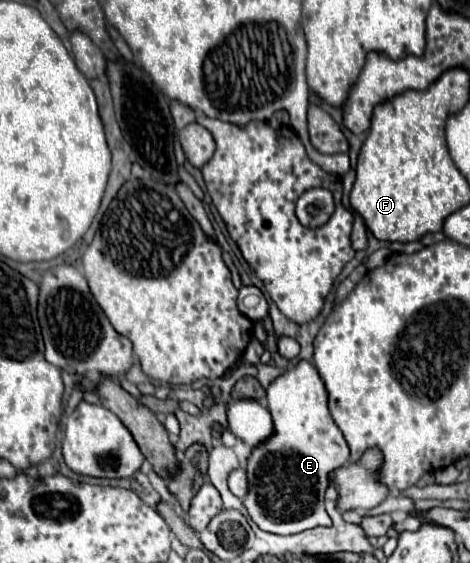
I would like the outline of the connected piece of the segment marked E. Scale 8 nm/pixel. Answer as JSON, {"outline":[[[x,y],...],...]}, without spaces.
{"outline":[[[301,360],[295,368],[283,372],[269,384],[267,402],[273,416],[273,434],[253,448],[245,464],[247,496],[243,506],[249,518],[261,530],[279,536],[331,524],[325,510],[325,492],[331,484],[331,472],[349,462],[349,446],[329,414],[327,392],[317,368]]]}

